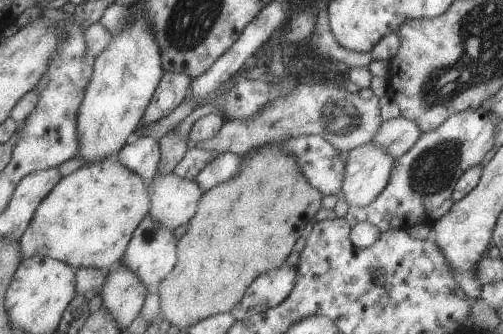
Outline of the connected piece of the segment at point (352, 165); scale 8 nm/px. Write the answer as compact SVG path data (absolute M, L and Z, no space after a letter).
M372 142L349 152L340 193L347 206L364 207L387 185L394 158Z

